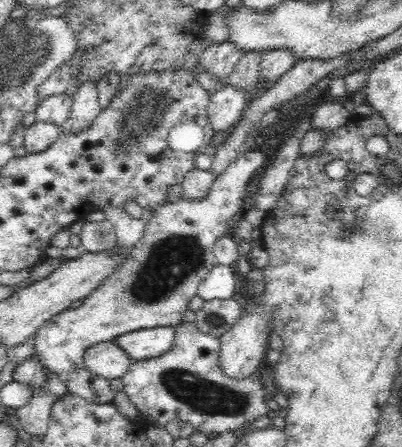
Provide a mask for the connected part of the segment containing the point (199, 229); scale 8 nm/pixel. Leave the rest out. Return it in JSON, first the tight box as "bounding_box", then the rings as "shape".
{"bounding_box":[31,151,269,404],"shape":[[[262,151],[244,152],[236,163],[228,165],[222,175],[215,177],[208,194],[202,200],[182,198],[163,203],[164,205],[156,209],[153,217],[145,224],[138,243],[128,250],[123,263],[116,267],[116,271],[108,275],[108,279],[103,280],[96,290],[82,300],[79,307],[68,308],[55,315],[33,335],[31,341],[35,349],[33,357],[64,381],[68,393],[82,396],[88,402],[95,404],[112,403],[116,393],[108,386],[107,380],[99,379],[96,374],[87,370],[83,362],[85,351],[97,343],[110,341],[131,331],[176,326],[182,321],[188,309],[188,302],[197,297],[198,287],[205,279],[205,275],[218,264],[213,254],[214,244],[220,237],[230,234],[228,227],[232,217],[236,213],[243,213],[246,209],[246,188],[250,178],[260,167],[264,169],[268,163],[269,158],[264,157]]]}

